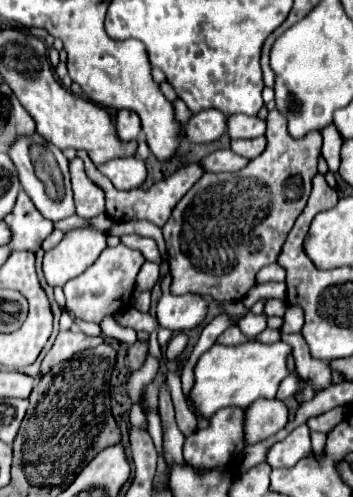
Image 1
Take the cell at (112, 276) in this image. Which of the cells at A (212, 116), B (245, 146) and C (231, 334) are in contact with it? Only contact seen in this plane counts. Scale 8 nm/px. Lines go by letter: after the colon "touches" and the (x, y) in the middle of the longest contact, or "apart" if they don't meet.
A: apart
B: apart
C: apart

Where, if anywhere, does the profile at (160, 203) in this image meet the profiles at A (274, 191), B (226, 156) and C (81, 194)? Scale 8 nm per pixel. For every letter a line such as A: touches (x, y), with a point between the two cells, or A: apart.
A: touches (181, 198)
B: touches (203, 167)
C: touches (93, 181)

